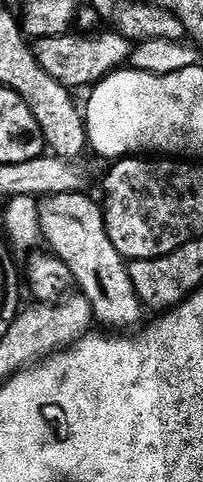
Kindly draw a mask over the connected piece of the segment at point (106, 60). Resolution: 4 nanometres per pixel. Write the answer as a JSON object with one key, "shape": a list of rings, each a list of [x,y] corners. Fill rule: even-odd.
{"shape":[[[70,32],[63,36],[47,36],[32,43],[33,55],[39,62],[39,68],[59,80],[70,92],[77,92],[80,86],[92,88],[126,65],[132,59],[134,43],[129,42],[116,32]]]}

